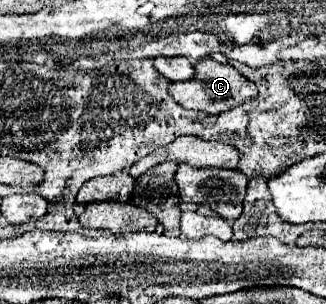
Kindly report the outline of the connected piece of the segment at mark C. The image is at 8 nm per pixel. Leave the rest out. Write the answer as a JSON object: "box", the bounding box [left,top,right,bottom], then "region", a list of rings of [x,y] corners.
{"box":[168,58,258,114],"region":[[[204,58],[204,62],[196,62],[196,78],[188,82],[170,82],[168,92],[176,102],[180,102],[188,110],[200,110],[206,114],[220,114],[224,110],[230,110],[232,106],[240,106],[248,100],[254,100],[258,90],[256,84],[246,80],[236,68],[232,68],[226,62],[218,62],[214,58]]]}

